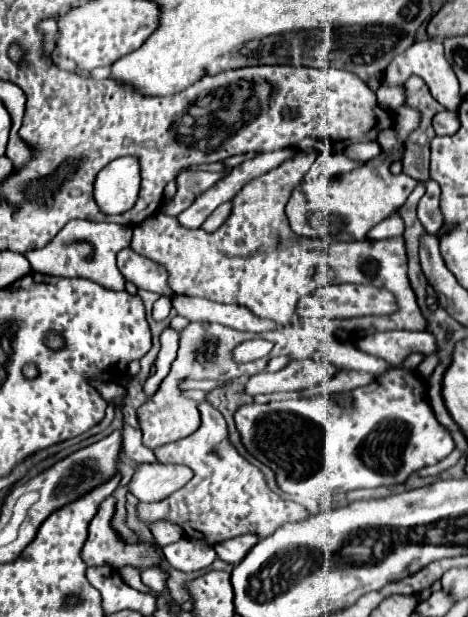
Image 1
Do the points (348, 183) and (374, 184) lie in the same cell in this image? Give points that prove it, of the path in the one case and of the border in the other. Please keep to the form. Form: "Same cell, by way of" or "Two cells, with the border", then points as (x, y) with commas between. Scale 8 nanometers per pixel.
Same cell, by way of (366, 188)

